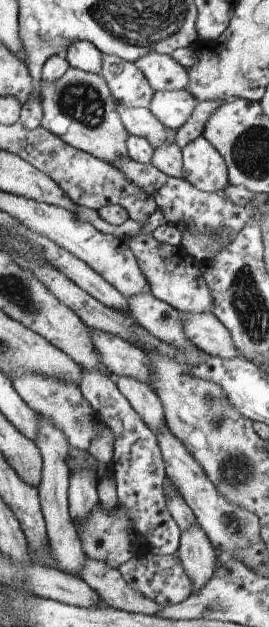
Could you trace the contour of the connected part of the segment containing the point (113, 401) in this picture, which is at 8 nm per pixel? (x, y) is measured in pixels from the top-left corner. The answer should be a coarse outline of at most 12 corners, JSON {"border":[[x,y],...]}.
{"border":[[108,372],[78,388],[115,438],[119,504],[146,551],[175,555],[157,436]]}

